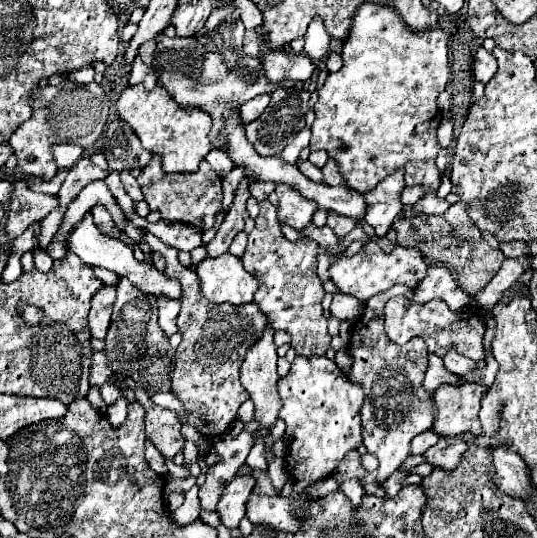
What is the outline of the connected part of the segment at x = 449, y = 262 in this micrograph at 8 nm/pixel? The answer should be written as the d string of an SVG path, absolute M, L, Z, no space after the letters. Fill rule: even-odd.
M404 209L394 219L394 229L396 229L398 245L418 249L430 261L436 263L436 259L438 259L448 269L454 269L460 289L470 297L474 297L480 289L484 289L492 281L492 277L500 271L500 267L506 259L500 249L492 249L486 241L480 241L478 245L474 245L474 243L466 243L466 241L458 239L454 229L448 225L448 221L442 215L424 215L424 213L412 211L412 209Z

